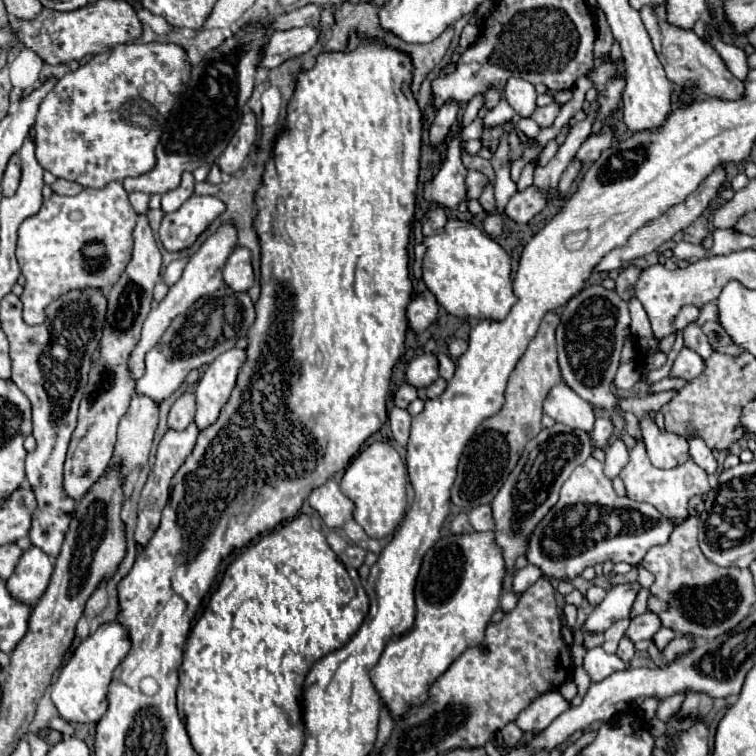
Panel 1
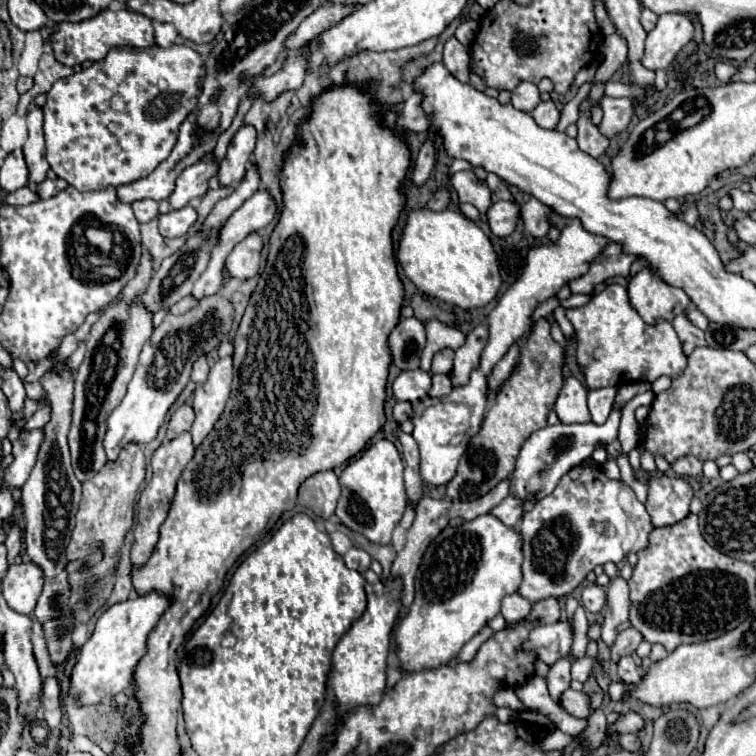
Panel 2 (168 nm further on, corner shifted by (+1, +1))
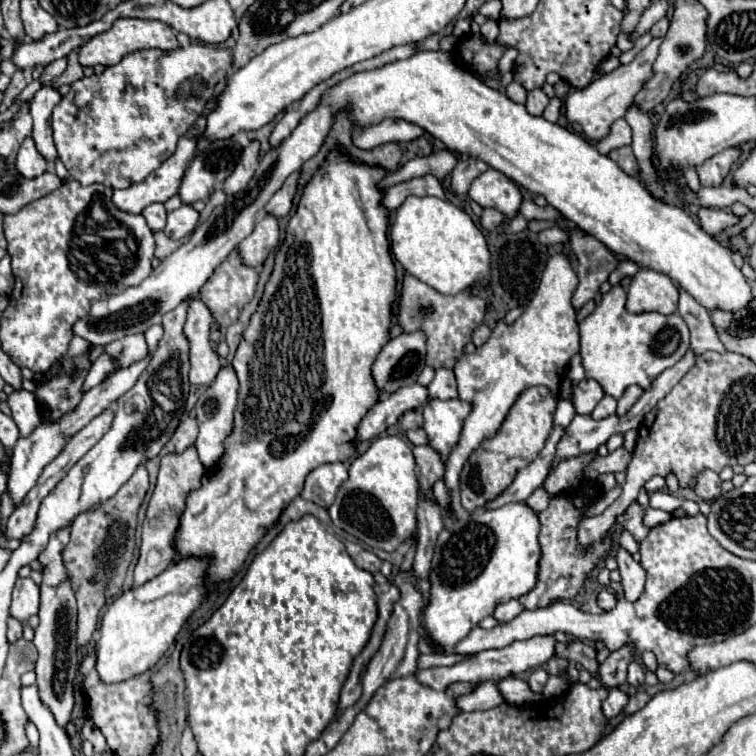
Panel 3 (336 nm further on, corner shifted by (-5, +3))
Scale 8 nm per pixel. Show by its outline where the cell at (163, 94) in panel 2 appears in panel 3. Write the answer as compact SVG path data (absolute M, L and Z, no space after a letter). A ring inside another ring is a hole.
M200 42L188 48L178 48L170 52L162 50L136 50L124 56L118 64L108 66L102 74L82 78L70 86L70 92L52 112L54 142L58 148L58 158L68 168L70 176L82 186L104 184L110 188L128 188L142 182L150 172L154 172L164 160L174 154L174 148L198 116L202 108L210 102L210 96L218 90L218 84L226 78L232 68L230 48L212 48Z

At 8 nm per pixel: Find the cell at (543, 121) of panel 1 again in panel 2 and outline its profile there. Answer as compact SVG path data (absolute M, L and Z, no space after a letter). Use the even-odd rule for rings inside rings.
M618 34L604 36L600 42L600 52L604 54L604 62L598 66L592 84L608 82L612 78L612 74L626 62L626 54L628 54L626 40Z

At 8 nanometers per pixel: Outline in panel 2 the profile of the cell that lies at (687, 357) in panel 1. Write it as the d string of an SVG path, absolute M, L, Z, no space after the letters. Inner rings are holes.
M608 284L586 306L566 310L566 316L578 334L578 364L584 368L590 390L620 386L630 380L654 382L658 376L670 376L674 380L682 376L688 364L672 324L644 324L622 284Z

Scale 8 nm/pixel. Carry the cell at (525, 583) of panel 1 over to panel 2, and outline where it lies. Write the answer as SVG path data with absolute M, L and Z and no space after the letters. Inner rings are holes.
M514 592L502 600L502 616L506 618L506 622L516 622L516 620L526 618L530 608L532 608L532 602L528 598L520 596L518 592Z

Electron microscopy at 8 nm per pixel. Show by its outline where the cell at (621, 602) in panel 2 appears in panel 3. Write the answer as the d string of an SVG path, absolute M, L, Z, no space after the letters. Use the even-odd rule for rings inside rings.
M616 548L616 562L618 562L618 570L622 576L622 586L624 586L624 594L626 600L634 602L638 600L638 596L644 592L644 582L646 582L646 572L640 566L640 562L636 562L632 558L632 554L628 554L624 548Z

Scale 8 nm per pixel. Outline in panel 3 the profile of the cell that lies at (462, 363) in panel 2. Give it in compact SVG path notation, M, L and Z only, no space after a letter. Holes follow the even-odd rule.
M566 252L550 256L538 292L534 300L526 306L522 316L512 326L498 322L486 344L482 344L474 354L466 354L464 358L458 360L454 368L458 382L458 398L468 402L472 406L472 412L464 420L462 436L448 454L444 464L446 466L444 484L450 494L458 492L460 472L470 454L484 440L492 438L498 432L508 410L526 388L546 386L554 396L558 396L568 360L578 352L578 342L580 342L576 310L570 304L576 284L578 278Z

